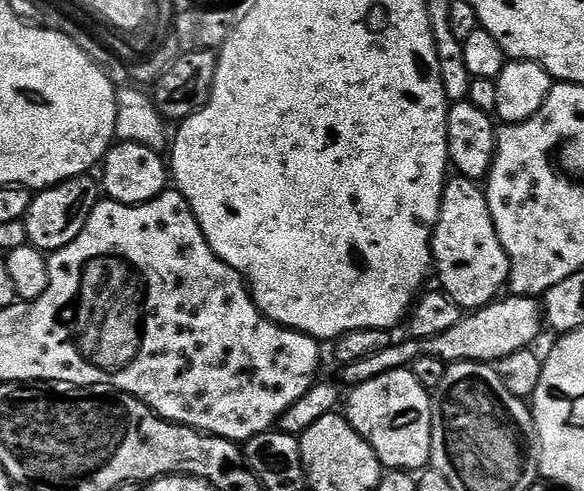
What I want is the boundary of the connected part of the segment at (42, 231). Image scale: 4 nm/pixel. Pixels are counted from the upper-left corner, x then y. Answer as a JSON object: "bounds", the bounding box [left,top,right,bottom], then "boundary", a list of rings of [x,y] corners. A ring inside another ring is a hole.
{"bounds":[24,173,100,253],"boundary":[[[90,173],[77,175],[75,179],[66,179],[54,187],[39,190],[31,198],[30,208],[26,210],[24,220],[30,238],[29,246],[47,253],[64,249],[64,245],[80,237],[92,209],[98,202],[100,202],[100,183]]]}

